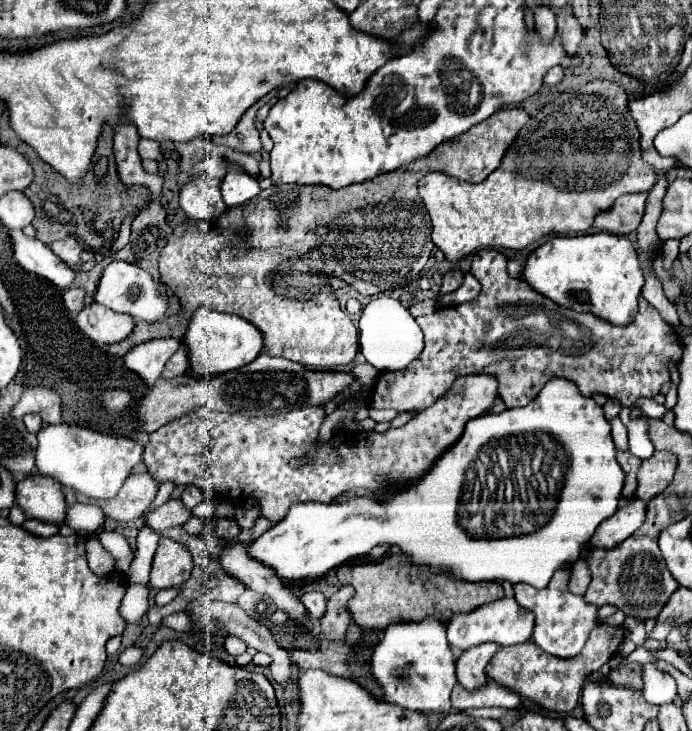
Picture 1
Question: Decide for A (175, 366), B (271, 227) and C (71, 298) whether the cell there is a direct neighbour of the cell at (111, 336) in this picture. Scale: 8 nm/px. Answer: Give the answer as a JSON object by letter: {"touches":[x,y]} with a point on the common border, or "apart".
{"A":"apart","B":{"touches":[123,338]},"C":{"touches":[81,309]}}

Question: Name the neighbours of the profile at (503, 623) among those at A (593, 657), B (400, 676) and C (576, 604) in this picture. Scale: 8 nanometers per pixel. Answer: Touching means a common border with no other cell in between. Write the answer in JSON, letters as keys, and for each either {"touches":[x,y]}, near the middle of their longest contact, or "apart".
{"A":{"touches":[515,644]},"B":{"touches":[447,636]},"C":{"touches":[529,611]}}

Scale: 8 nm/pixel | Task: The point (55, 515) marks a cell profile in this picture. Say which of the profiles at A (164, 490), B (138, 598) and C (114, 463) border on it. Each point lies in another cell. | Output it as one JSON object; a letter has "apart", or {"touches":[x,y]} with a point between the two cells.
{"A":"apart","B":"apart","C":{"touches":[51,477]}}

